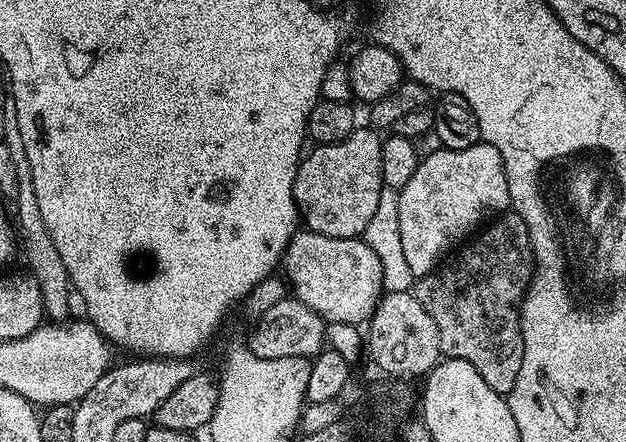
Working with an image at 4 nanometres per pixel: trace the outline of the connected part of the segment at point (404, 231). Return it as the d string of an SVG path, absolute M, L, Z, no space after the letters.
M484 142L467 146L467 150L441 147L435 154L420 157L415 174L411 174L407 186L399 189L397 197L399 198L399 238L403 238L403 254L407 257L407 266L415 278L426 276L462 241L472 237L473 227L480 220L488 221L498 214L510 211L511 208L509 183L503 166L503 158L499 150L495 150L495 146Z

